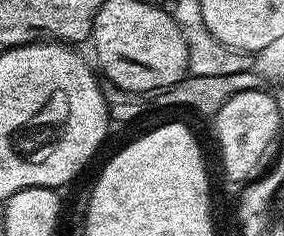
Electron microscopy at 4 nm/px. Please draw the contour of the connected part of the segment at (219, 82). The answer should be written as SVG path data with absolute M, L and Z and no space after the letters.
M254 70L241 72L240 74L216 74L215 76L191 76L187 75L185 80L167 88L157 94L139 94L129 92L109 82L102 84L102 93L106 99L106 105L110 111L111 121L122 124L130 124L133 120L141 118L145 112L158 112L161 108L174 108L177 104L183 104L194 112L206 118L212 118L224 106L228 98L232 98L241 92L253 92L259 87L260 77Z

